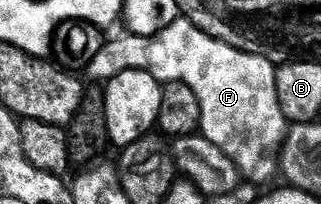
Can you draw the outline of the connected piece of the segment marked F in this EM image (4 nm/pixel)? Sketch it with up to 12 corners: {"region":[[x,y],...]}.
{"region":[[178,18],[87,65],[197,99],[200,135],[246,181],[278,175],[287,121],[267,58]]}

